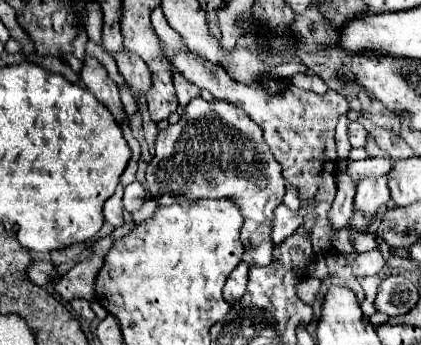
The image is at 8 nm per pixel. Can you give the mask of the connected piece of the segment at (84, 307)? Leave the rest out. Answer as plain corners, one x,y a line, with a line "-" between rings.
74,299
74,301
70,301
70,305
72,305
72,309
76,311
76,315
80,315
80,317
84,317
84,319
88,319
88,321
92,321
92,319
96,317
94,311
90,309
90,303
84,301
84,299

